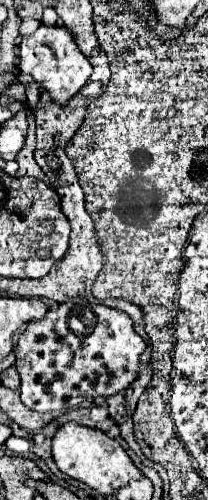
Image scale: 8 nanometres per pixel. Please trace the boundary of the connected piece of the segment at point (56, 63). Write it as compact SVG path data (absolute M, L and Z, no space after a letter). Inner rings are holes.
M41 24L31 36L21 38L19 50L21 50L19 70L25 74L31 74L39 82L41 90L47 90L51 94L51 98L59 104L67 104L81 90L81 86L87 84L87 80L93 72L93 66L81 54L73 32L65 26Z

